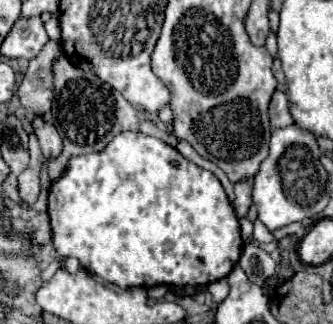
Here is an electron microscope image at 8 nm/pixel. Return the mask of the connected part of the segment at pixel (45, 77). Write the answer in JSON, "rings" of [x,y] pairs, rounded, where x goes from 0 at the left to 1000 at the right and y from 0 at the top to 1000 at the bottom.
{"rings":[[[144,127],[114,176],[90,188],[84,219],[54,269],[60,318],[78,343],[84,373],[96,380],[120,355],[144,355],[162,306],[162,256],[156,256],[156,188],[180,176],[180,133]]]}

